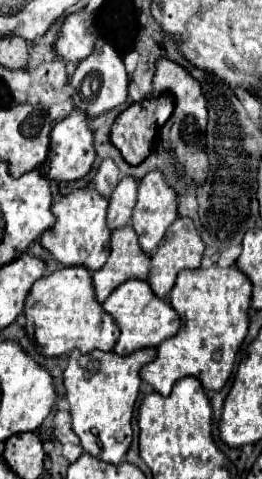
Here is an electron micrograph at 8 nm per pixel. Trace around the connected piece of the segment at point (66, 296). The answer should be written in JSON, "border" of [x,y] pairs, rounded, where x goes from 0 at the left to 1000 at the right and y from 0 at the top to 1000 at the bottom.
{"border":[[[233,555],[202,572],[141,585],[95,626],[95,660],[103,660],[103,697],[149,718],[156,739],[172,743],[233,743],[302,727],[309,735],[347,731],[431,731],[447,714],[447,672],[401,656],[393,639],[370,635],[370,618],[355,605],[355,572],[324,564],[324,555]]]}

